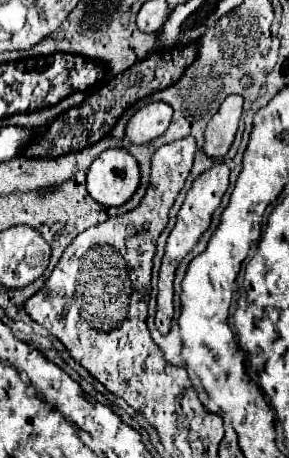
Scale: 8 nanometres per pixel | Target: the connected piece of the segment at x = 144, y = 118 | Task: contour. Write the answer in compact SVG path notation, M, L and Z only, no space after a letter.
M164 101L148 103L142 109L138 109L130 119L126 127L126 137L136 145L150 143L152 139L160 137L164 129L168 129L170 121L172 121L172 107L168 103Z

